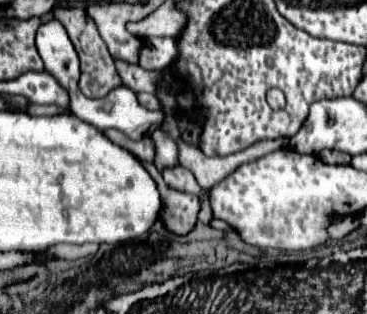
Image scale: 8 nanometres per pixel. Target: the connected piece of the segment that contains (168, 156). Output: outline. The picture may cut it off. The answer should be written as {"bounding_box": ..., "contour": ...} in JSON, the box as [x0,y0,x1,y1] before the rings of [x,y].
{"bounding_box":[153,129,177,171],"contour":[[[161,129],[153,133],[153,141],[155,141],[155,151],[157,151],[155,167],[163,171],[165,167],[177,165],[177,145]]]}

